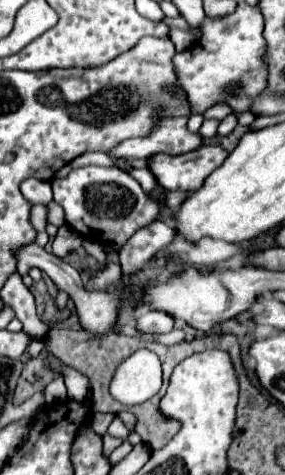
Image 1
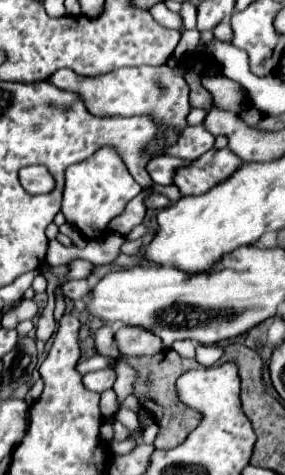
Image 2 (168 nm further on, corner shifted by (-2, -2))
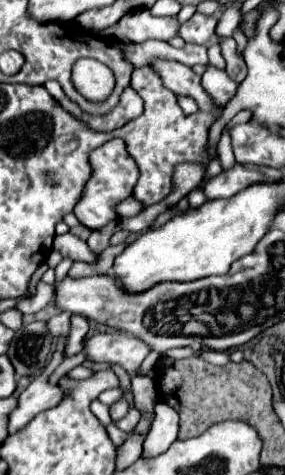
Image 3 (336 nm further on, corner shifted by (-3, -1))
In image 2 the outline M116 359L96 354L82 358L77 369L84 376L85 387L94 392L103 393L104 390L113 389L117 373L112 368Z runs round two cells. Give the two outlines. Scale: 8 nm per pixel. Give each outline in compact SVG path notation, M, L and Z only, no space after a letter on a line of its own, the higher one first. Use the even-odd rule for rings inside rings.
M95 353L93 356L82 358L82 360L78 362L79 366L77 366L77 369L81 375L86 376L87 372L112 368L115 361L116 359Z
M113 368L87 372L83 381L85 387L94 392L103 393L104 390L113 389L117 373Z

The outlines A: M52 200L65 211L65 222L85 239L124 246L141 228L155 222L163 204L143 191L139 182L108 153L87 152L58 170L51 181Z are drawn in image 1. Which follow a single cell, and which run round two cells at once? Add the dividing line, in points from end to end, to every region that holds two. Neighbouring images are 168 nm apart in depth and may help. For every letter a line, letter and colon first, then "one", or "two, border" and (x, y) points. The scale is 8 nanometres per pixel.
A: two, border (118, 166), (86, 164), (70, 169), (63, 176), (56, 177)

